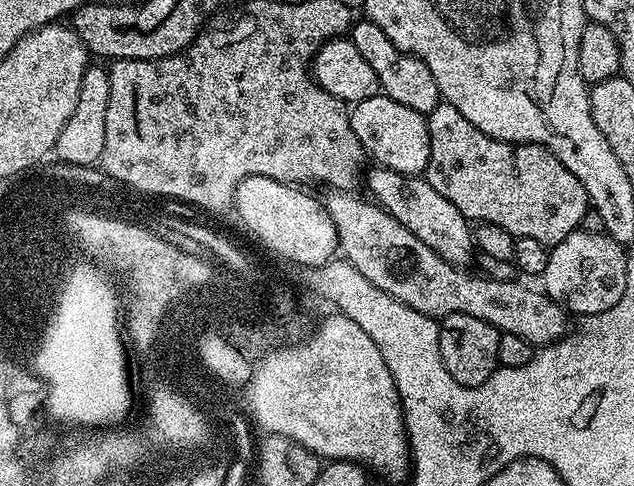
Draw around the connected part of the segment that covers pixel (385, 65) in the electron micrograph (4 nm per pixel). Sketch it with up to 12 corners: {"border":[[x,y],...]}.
{"border":[[373,21],[350,40],[383,96],[425,115],[442,103],[422,59],[398,51]]}

